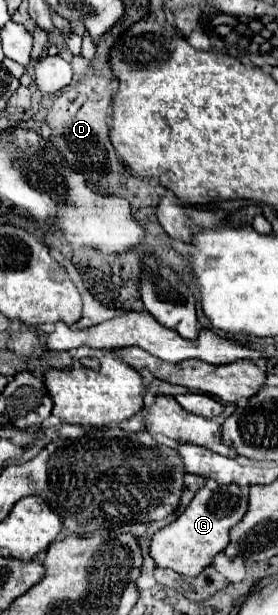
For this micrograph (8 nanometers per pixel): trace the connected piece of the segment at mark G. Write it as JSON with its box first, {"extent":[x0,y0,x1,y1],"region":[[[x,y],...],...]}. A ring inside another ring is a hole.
{"extent":[149,485,247,575],"region":[[[219,485],[215,489],[201,487],[191,505],[167,527],[159,529],[149,541],[149,555],[157,567],[173,569],[181,575],[199,575],[211,559],[229,543],[229,529],[239,523],[247,511],[247,493],[239,485]]]}

